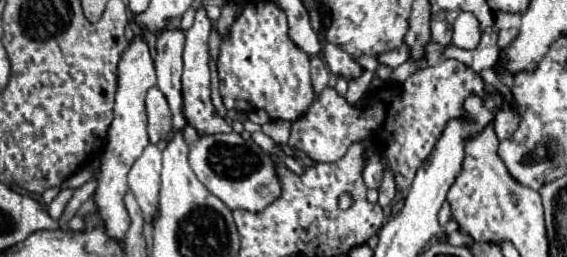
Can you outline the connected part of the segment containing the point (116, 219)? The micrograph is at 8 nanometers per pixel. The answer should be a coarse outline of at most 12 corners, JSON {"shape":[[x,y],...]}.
{"shape":[[144,39],[118,65],[114,121],[94,201],[124,241],[126,175],[150,143],[144,97],[156,85]]}

